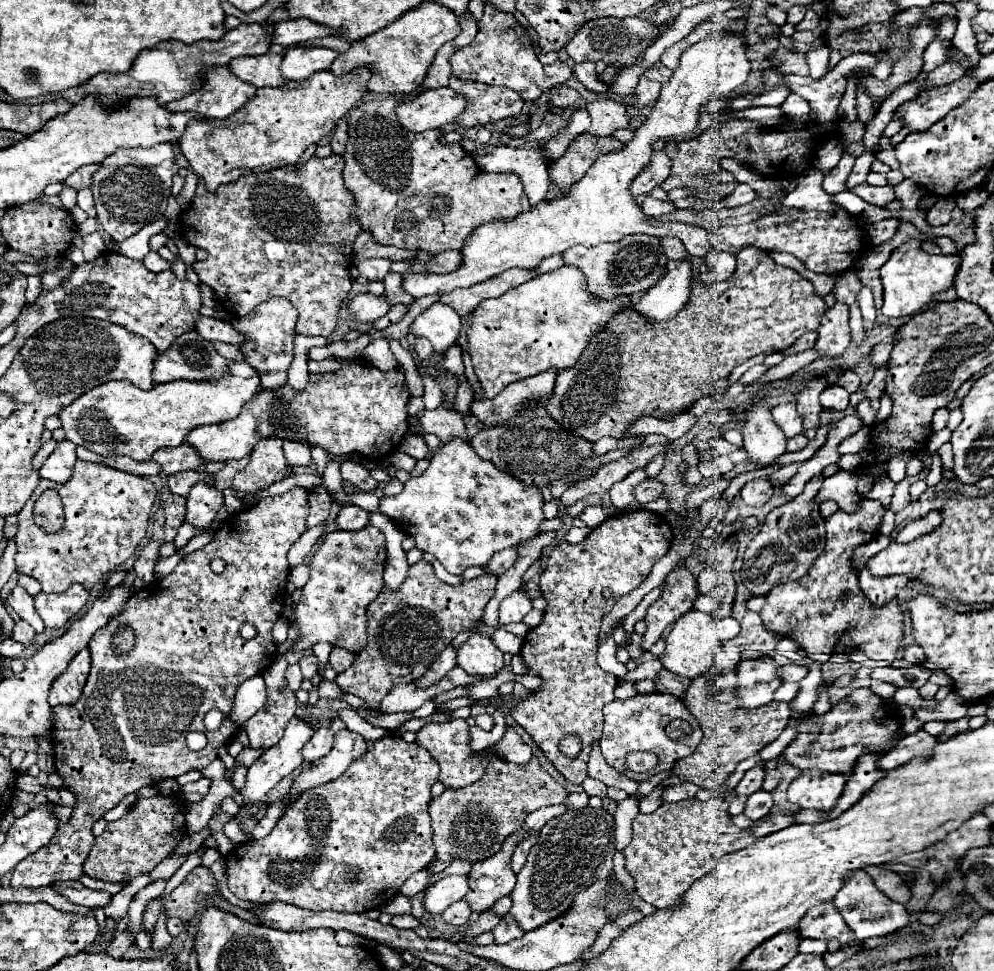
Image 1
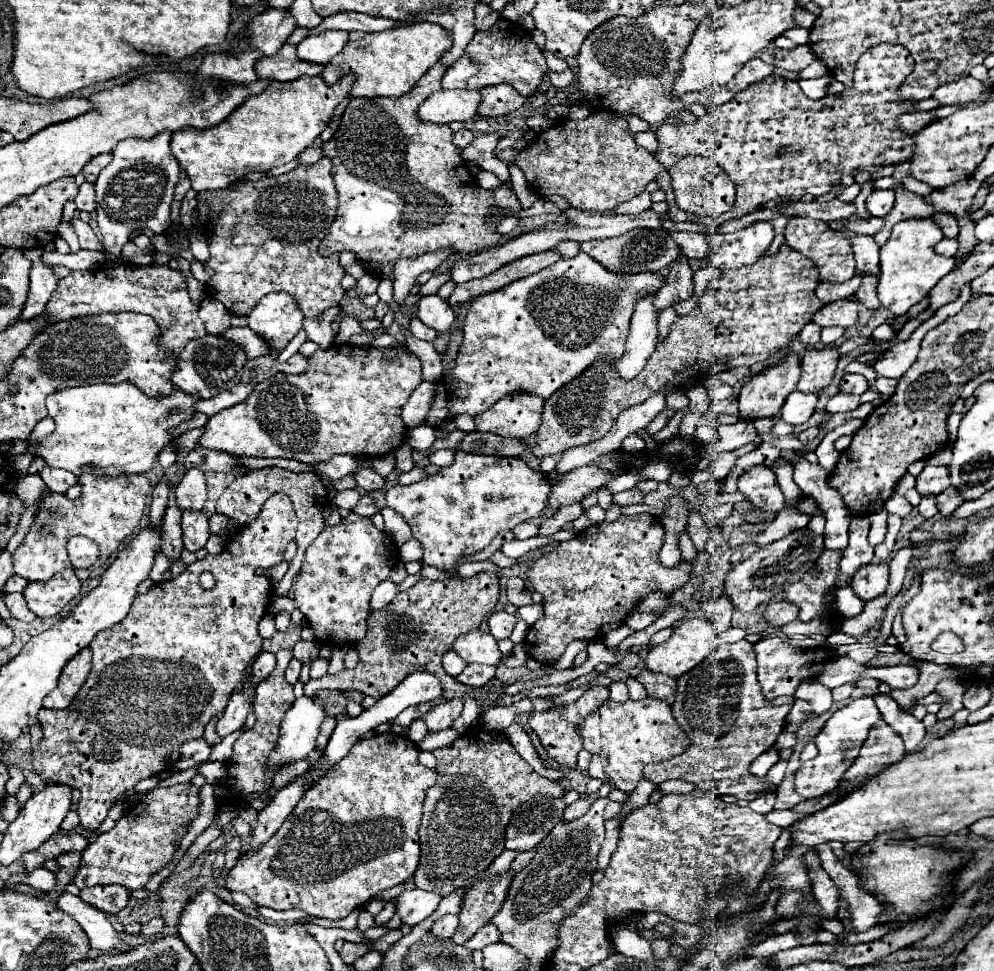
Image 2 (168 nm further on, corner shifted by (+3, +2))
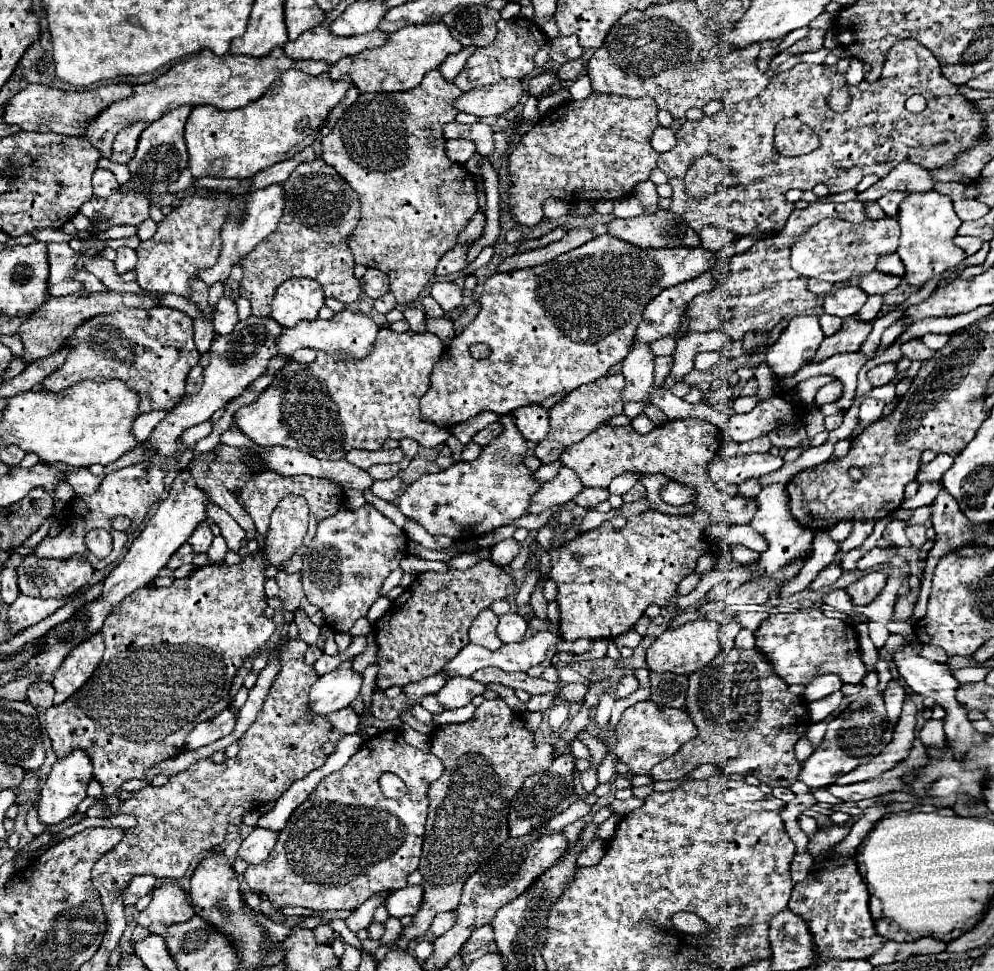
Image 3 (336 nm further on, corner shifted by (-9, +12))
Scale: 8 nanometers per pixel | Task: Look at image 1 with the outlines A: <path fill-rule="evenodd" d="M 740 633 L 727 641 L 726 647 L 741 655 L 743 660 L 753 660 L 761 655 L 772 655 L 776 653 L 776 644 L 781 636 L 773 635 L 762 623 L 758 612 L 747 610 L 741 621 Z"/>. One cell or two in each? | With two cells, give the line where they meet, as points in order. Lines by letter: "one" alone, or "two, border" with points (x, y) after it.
A: one

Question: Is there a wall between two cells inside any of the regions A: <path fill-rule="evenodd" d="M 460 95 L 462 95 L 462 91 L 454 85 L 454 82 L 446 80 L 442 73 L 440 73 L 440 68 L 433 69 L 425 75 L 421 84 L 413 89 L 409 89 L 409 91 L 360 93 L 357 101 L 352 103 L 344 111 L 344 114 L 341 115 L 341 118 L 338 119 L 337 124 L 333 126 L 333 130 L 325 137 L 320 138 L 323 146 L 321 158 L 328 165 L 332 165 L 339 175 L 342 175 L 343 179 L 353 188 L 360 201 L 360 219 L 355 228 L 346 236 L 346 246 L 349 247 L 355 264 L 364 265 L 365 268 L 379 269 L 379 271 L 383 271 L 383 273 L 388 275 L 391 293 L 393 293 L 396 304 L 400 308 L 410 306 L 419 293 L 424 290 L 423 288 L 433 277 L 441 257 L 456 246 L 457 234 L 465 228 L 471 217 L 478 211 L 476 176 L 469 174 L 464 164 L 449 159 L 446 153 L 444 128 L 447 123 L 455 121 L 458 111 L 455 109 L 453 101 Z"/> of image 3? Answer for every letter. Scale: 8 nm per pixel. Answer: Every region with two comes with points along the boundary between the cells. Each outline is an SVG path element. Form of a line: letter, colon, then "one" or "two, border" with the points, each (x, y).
A: one

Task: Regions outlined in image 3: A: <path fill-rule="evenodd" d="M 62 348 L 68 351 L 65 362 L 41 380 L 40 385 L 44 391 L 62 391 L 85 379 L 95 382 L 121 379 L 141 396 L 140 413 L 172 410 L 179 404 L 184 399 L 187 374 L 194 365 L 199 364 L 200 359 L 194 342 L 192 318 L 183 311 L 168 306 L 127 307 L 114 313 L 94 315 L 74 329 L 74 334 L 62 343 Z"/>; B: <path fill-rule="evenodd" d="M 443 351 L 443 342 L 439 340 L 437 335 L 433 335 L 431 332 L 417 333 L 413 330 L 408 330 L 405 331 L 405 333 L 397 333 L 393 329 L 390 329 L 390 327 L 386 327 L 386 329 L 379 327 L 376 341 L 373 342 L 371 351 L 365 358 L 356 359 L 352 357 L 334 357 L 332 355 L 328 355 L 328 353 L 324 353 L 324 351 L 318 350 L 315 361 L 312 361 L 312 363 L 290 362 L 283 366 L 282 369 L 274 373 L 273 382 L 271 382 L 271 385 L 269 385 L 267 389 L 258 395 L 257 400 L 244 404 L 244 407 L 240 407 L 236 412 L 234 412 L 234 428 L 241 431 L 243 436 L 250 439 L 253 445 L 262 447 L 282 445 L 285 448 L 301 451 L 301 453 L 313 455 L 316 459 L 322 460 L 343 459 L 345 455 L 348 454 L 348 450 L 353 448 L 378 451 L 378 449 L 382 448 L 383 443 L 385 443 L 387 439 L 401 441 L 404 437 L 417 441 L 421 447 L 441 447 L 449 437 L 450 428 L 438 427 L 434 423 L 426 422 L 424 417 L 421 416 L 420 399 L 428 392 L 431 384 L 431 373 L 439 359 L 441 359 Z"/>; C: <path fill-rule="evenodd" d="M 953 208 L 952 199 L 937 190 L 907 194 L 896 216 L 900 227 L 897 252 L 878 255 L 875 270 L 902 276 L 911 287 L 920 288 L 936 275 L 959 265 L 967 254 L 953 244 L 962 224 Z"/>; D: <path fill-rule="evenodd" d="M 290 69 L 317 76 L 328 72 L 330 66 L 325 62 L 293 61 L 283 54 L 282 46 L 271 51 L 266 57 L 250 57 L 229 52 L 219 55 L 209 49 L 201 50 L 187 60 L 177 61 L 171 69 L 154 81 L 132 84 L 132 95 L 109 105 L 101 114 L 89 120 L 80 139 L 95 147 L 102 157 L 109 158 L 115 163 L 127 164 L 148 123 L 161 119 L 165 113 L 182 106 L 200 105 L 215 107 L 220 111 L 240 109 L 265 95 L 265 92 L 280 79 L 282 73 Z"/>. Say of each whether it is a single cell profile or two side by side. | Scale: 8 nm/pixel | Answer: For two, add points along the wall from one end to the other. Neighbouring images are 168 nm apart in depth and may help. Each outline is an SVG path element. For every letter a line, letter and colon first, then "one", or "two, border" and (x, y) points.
A: one
B: one
C: two, border (897, 252), (896, 254), (900, 258), (905, 270), (903, 275)
D: two, border (147, 124), (143, 121), (137, 121), (125, 126), (114, 137), (109, 157)

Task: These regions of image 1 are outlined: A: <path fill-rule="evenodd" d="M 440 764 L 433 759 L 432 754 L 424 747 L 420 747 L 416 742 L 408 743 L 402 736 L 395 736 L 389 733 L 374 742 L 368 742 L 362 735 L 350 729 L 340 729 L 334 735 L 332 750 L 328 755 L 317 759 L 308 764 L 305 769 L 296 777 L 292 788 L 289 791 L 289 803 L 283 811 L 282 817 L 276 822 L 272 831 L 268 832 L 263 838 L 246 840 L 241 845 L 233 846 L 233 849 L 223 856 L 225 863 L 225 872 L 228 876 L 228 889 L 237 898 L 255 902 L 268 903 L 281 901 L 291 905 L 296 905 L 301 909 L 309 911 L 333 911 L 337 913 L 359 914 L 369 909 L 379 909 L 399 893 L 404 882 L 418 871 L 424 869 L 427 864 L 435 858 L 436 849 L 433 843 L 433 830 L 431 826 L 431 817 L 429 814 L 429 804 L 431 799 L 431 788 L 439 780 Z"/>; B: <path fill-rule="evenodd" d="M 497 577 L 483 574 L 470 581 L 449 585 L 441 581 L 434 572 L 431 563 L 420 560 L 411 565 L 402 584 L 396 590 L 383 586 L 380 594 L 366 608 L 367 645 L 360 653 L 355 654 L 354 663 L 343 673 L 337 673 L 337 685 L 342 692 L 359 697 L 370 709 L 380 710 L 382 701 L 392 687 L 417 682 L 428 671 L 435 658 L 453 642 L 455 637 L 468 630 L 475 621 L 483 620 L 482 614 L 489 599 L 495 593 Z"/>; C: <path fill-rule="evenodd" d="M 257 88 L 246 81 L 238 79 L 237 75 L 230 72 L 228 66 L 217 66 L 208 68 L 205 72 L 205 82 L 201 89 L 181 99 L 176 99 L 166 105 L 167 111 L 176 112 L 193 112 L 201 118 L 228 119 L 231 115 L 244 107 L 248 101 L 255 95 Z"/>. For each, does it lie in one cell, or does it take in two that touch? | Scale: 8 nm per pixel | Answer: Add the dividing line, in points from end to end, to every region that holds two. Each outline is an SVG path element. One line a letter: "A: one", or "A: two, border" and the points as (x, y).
A: two, border (369, 742), (366, 752), (341, 774), (321, 785), (304, 790), (289, 802)
B: one
C: one

